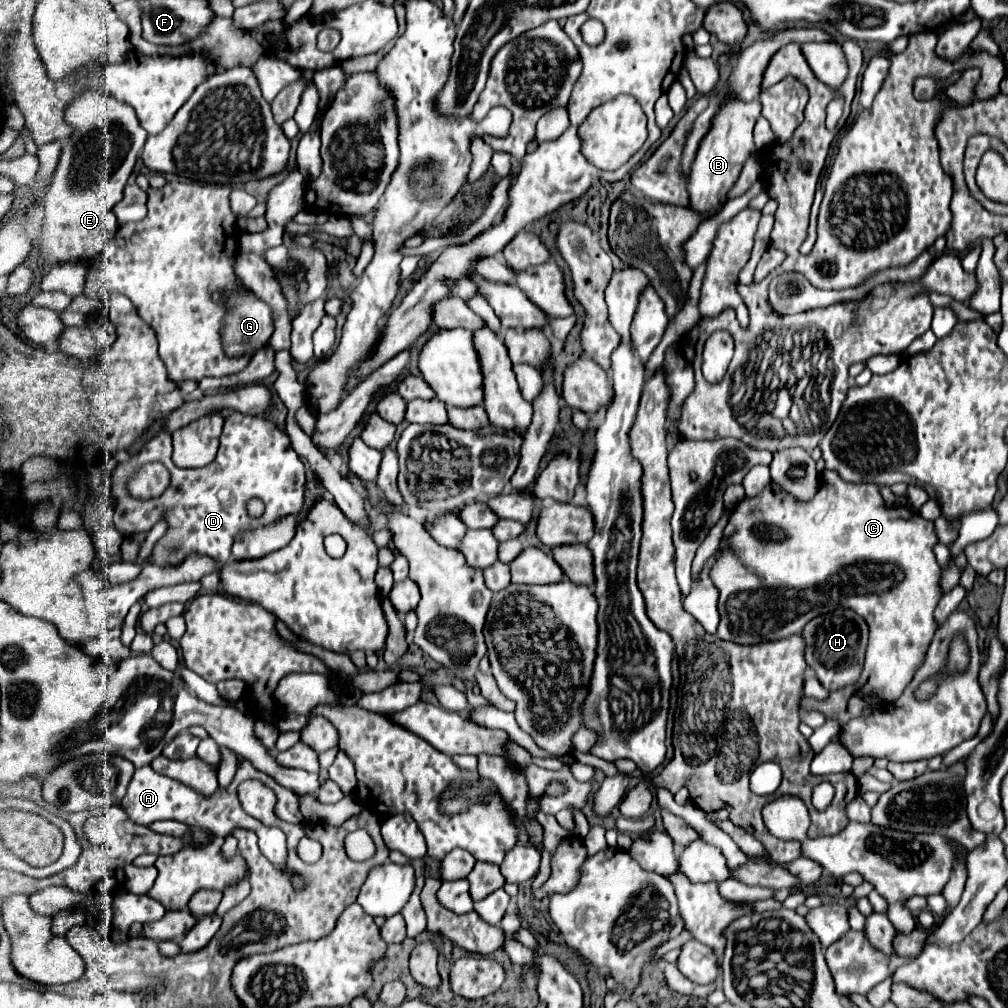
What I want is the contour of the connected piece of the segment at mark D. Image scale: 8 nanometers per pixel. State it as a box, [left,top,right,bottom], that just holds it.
[114,412,304,564]

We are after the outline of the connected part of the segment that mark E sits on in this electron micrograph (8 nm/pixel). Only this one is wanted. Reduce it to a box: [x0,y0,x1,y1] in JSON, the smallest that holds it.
[40,92,148,264]

